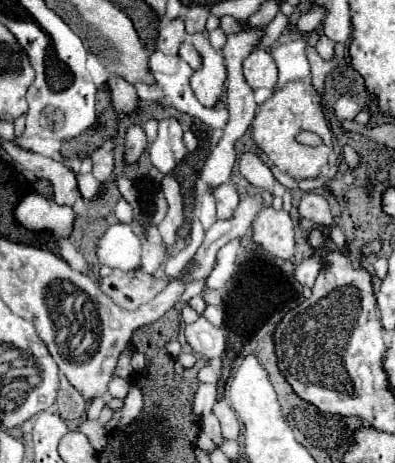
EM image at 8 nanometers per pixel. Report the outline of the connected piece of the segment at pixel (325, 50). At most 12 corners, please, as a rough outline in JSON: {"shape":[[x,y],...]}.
{"shape":[[319,36],[315,50],[321,58],[333,58],[333,42]]}

